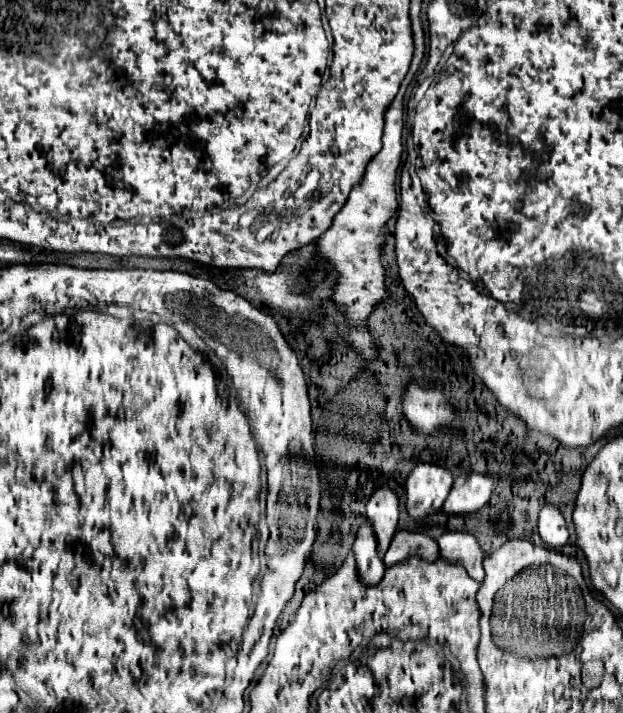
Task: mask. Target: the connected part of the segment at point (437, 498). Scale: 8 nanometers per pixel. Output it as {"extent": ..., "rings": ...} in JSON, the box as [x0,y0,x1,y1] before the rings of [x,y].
{"extent":[405,462,453,520],"rings":[[[435,462],[419,464],[405,480],[407,510],[411,518],[421,520],[441,508],[453,486],[453,472],[445,466],[435,466]]]}

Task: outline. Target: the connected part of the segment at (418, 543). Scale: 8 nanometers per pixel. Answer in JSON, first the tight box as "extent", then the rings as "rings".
{"extent":[385,530,439,568],"rings":[[[399,530],[393,540],[391,540],[391,546],[385,554],[385,564],[387,568],[397,564],[399,560],[407,558],[407,556],[421,556],[429,562],[437,560],[439,558],[439,552],[437,552],[437,542],[427,536],[427,534],[421,534],[421,532],[409,532],[409,530]]]}

